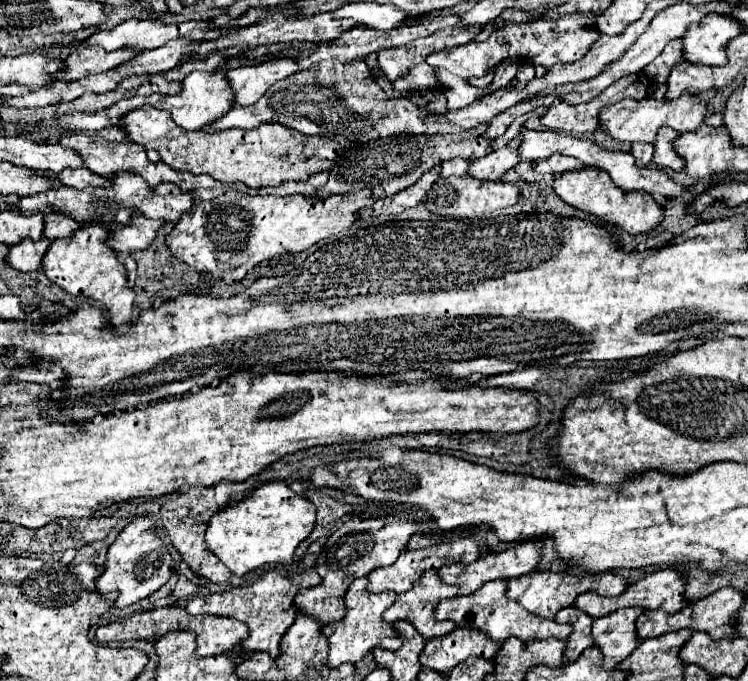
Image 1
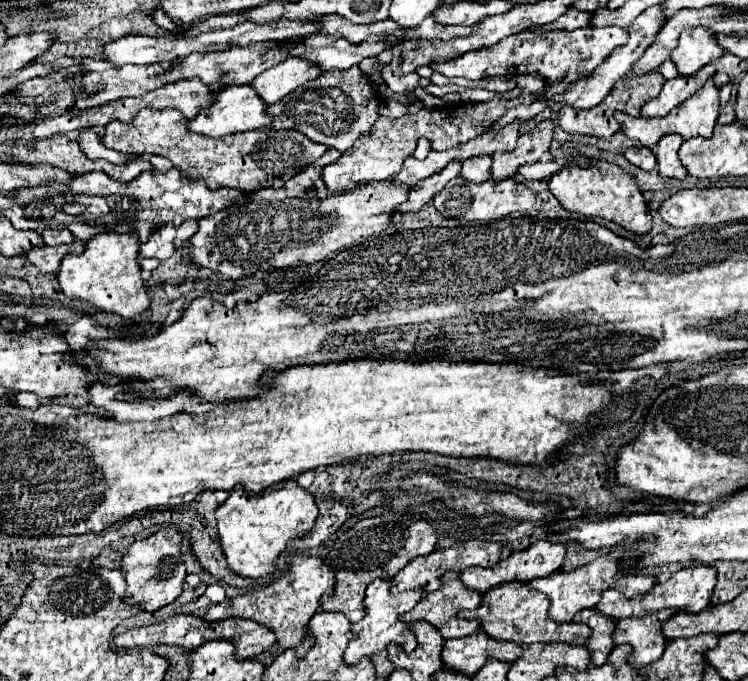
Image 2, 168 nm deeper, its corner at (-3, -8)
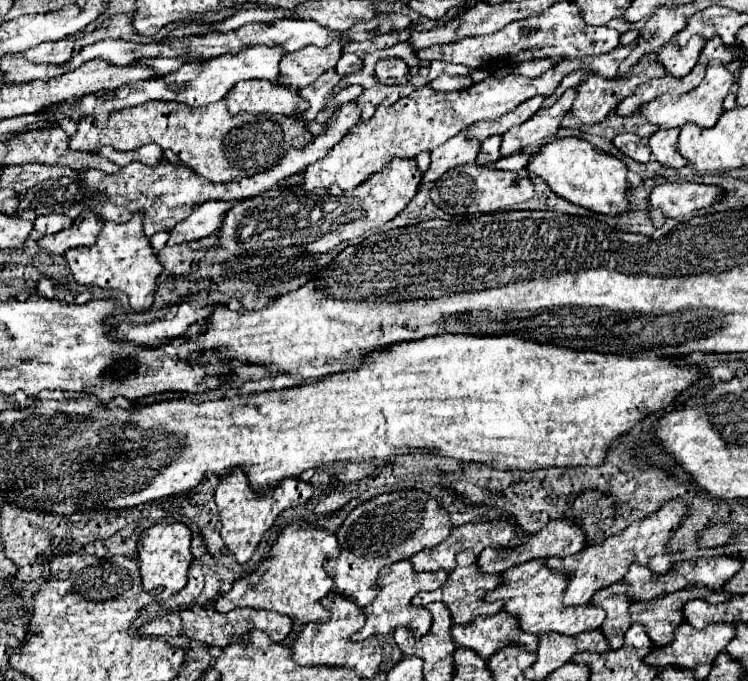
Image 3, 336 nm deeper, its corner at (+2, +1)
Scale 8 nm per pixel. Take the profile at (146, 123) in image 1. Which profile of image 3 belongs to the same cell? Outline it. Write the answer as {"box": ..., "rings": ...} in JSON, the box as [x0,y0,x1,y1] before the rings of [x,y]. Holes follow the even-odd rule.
{"box":[69,100,313,182],"rings":[[[157,100],[119,110],[105,122],[99,122],[93,116],[83,116],[69,148],[95,152],[99,146],[109,144],[115,150],[135,150],[149,142],[173,150],[185,166],[209,182],[235,182],[267,168],[275,168],[289,148],[305,148],[305,144],[311,144],[313,134],[307,130],[305,122],[293,116],[261,116],[247,112],[231,116],[225,100],[195,110],[181,102]]]}

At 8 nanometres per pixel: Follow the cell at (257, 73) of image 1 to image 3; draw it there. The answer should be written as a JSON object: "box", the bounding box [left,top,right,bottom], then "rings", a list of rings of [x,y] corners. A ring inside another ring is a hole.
{"box":[277,40,341,88],"rings":[[[333,40],[333,44],[325,48],[317,46],[305,46],[293,54],[285,54],[281,58],[281,76],[277,76],[277,84],[289,84],[289,88],[305,88],[307,84],[313,84],[319,74],[323,74],[329,68],[335,68],[337,60],[341,58],[341,40]]]}

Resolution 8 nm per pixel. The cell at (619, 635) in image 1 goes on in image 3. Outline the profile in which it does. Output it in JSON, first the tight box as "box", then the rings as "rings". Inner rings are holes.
{"box":[629,584,731,648],"rings":[[[697,584],[697,586],[687,586],[683,590],[677,590],[673,594],[667,594],[667,596],[653,598],[649,602],[633,602],[629,608],[629,616],[631,616],[631,622],[643,624],[647,628],[651,642],[657,648],[661,648],[673,642],[673,630],[683,622],[681,608],[685,602],[693,598],[703,598],[713,604],[719,604],[719,602],[729,600],[731,596],[727,592],[719,592],[719,594],[707,592],[705,586]]]}

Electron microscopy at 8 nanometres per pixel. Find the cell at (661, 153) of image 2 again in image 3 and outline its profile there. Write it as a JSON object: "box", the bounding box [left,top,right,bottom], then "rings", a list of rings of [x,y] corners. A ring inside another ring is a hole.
{"box":[649,128,687,168],"rings":[[[679,128],[673,130],[657,130],[651,138],[649,138],[649,148],[655,154],[657,162],[661,162],[667,168],[683,168],[687,164],[687,160],[677,152],[677,136],[679,136]]]}

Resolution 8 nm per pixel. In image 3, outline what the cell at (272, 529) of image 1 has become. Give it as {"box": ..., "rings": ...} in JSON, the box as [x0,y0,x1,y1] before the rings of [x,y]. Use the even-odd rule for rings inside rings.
{"box":[215,468,313,564],"rings":[[[239,468],[235,472],[231,472],[227,478],[223,478],[219,482],[219,486],[215,488],[215,504],[219,510],[221,538],[223,538],[225,546],[233,552],[237,562],[239,564],[247,562],[253,556],[263,534],[273,526],[275,518],[287,508],[305,504],[311,498],[311,492],[313,492],[313,486],[299,478],[285,478],[277,488],[273,488],[269,492],[253,492],[245,478],[245,472]]]}

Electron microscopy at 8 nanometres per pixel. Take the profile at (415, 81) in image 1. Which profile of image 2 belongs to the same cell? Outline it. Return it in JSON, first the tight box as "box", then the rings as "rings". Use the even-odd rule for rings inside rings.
{"box":[382,67,420,93],"rings":[[[382,67],[382,79],[386,81],[386,85],[390,87],[392,93],[406,93],[406,91],[412,91],[412,89],[416,89],[418,83],[420,83],[420,77],[418,77],[416,73],[396,77],[390,67]]]}

